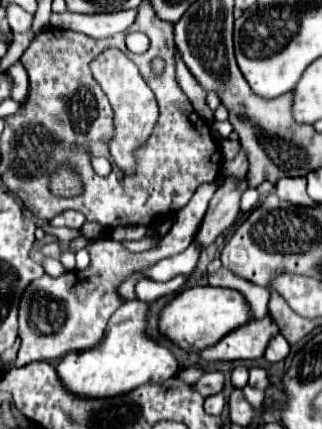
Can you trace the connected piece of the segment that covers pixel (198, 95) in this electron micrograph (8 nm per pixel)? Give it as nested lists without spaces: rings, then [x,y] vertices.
[[[179,51],[175,53],[175,61],[177,61],[177,83],[179,83],[179,87],[185,91],[185,95],[189,95],[195,111],[197,111],[205,121],[213,121],[213,111],[211,111],[211,109],[207,107],[207,103],[205,103],[207,91],[205,91],[205,89],[195,81],[195,77],[189,73],[189,69],[187,69],[187,65],[183,63]]]

